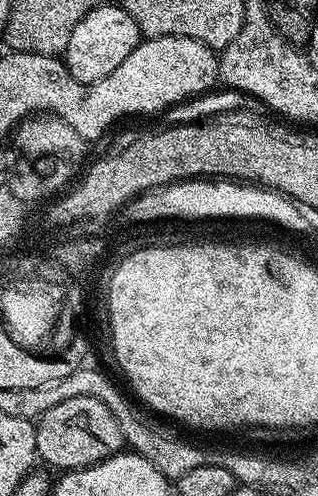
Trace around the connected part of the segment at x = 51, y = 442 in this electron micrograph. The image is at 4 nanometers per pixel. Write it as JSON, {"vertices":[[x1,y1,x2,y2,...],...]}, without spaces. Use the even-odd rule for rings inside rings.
{"vertices":[[72,397,55,403,36,422,37,455,57,471,85,469,107,460,126,448,125,436,111,411,94,397]]}

